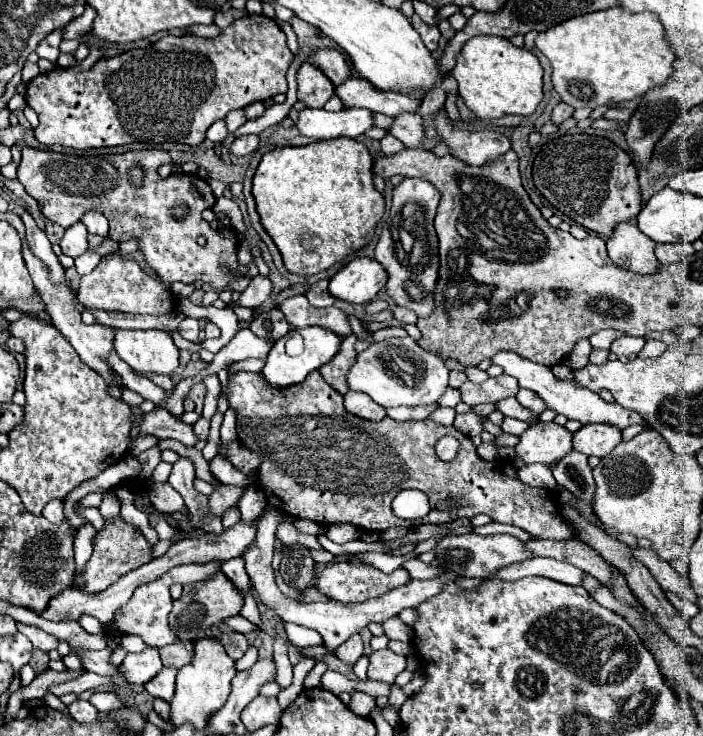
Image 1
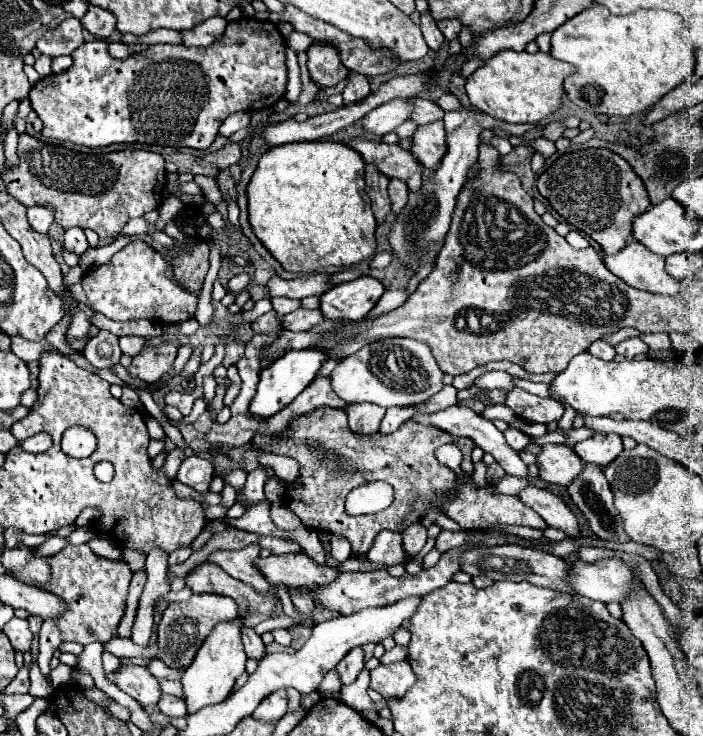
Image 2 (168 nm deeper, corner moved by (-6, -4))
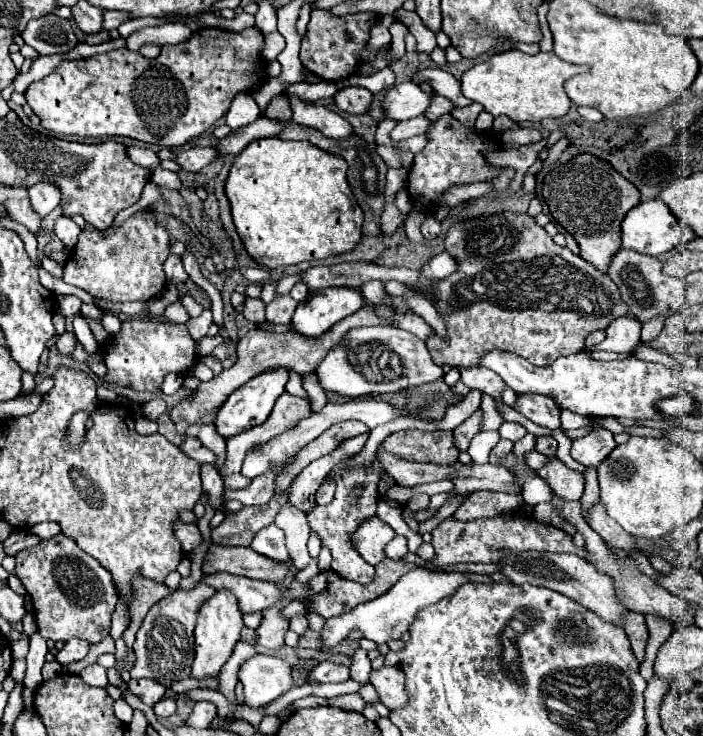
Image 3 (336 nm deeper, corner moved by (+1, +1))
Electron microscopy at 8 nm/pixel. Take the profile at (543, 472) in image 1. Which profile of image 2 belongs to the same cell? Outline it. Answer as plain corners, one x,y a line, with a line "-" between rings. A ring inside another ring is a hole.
506,475
500,483
492,485
492,491
502,493
502,495
516,495
520,489
524,489
528,483
524,483
524,479
512,479
512,475

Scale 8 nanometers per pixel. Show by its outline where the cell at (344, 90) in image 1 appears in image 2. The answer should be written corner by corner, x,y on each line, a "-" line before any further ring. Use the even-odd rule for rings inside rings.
414,99
414,101
416,101
416,111
412,113
414,123
426,125
426,123
434,123
444,117
444,109
438,107
436,103
432,103
428,99

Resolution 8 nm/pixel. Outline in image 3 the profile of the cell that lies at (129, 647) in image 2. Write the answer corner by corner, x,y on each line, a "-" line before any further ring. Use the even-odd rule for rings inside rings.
67,640
65,642
65,648
57,652
55,660
59,664
71,664
71,662
77,662
77,660
83,660
87,654
89,654
89,648
91,644
89,642
81,642
81,640

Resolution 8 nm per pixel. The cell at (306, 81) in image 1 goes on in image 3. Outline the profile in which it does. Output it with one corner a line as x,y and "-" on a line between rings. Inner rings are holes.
313,10
311,22
307,24
307,34
301,42
299,58
307,70
317,74
323,80
335,82
351,76
359,68
359,50
369,40
369,30
375,24
377,14
359,12
347,16
331,16
327,10

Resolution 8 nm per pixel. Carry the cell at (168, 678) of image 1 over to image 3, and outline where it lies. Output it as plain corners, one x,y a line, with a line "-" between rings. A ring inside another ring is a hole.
163,698
163,700
159,700
159,702
155,704
153,710
155,710
155,714
157,714
159,718
165,718
165,716
171,716
171,714
177,712
177,704
175,704
173,698

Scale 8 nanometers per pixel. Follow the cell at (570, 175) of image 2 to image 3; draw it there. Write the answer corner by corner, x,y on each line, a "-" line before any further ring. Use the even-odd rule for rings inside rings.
577,154
569,162
555,166
543,178
541,194
551,216
579,242
581,258
595,264
601,272
607,272
611,256
621,248
621,222
641,202
639,190
613,170
609,162
593,154

